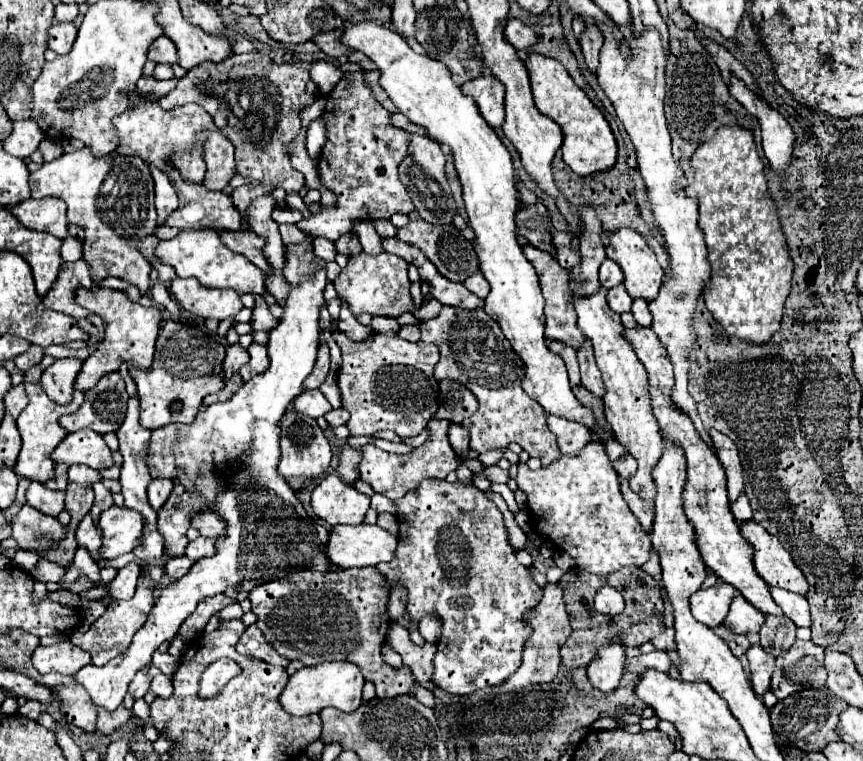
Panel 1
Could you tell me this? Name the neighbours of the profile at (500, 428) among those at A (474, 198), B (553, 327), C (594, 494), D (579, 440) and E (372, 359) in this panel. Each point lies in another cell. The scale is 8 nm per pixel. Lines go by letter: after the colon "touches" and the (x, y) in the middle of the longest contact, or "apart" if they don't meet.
A: touches (516, 356)
B: apart
C: touches (552, 462)
D: touches (553, 433)
E: touches (438, 359)

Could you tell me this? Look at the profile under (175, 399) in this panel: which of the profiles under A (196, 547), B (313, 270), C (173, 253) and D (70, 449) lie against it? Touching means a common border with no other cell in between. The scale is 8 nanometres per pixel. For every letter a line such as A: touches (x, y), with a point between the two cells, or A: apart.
A: apart
B: touches (178, 422)
C: apart
D: apart

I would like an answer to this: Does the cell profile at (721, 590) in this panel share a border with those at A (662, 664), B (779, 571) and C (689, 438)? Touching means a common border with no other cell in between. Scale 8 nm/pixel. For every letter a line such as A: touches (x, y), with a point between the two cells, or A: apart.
A: apart
B: apart
C: touches (729, 584)

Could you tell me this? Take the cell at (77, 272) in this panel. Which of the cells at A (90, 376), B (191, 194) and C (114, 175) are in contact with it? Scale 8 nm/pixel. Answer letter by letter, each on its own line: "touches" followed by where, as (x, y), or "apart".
A: touches (78, 303)
B: apart
C: touches (89, 271)

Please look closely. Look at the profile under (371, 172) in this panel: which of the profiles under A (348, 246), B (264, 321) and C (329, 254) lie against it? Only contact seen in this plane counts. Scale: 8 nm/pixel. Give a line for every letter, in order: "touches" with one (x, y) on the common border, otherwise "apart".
A: touches (342, 235)
B: apart
C: touches (325, 237)

